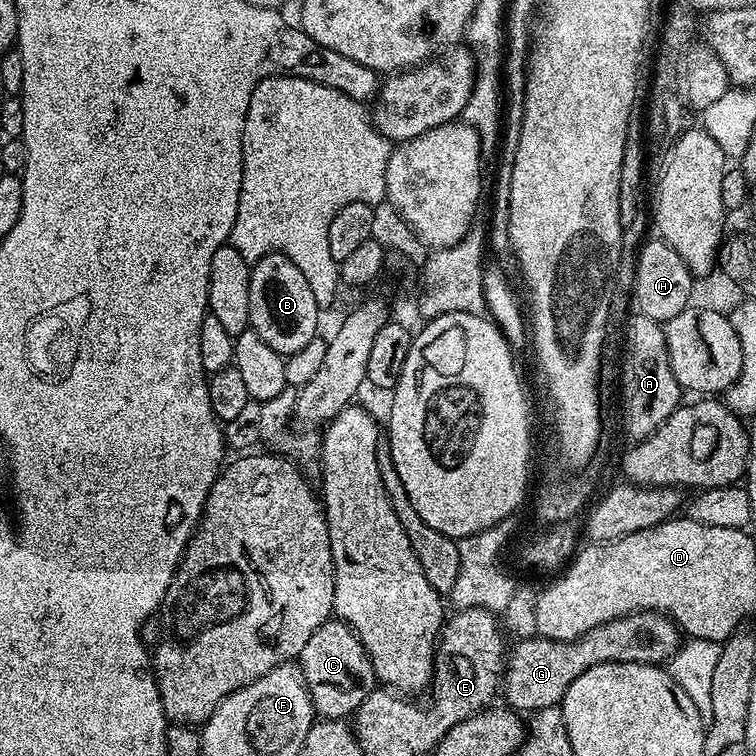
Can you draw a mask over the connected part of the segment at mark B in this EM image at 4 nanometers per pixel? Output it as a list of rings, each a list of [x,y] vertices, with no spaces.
[[[271,252],[269,256],[263,256],[261,260],[255,261],[251,265],[250,274],[250,318],[248,323],[251,331],[256,332],[266,342],[266,346],[271,346],[279,356],[285,358],[292,356],[296,351],[302,350],[311,339],[318,336],[316,327],[320,324],[322,309],[318,302],[314,302],[314,290],[310,290],[310,285],[306,283],[306,277],[302,275],[302,270],[277,252]]]

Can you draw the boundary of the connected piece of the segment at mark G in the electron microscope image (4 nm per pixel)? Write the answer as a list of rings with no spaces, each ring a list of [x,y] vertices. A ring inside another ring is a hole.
[[[642,611],[606,622],[593,632],[578,637],[575,642],[535,639],[517,639],[506,656],[502,688],[505,693],[508,691],[507,707],[520,714],[531,714],[538,708],[557,707],[566,690],[570,690],[570,682],[574,682],[578,674],[590,670],[590,666],[606,662],[660,666],[671,660],[682,645],[682,633],[669,617],[662,612]]]

